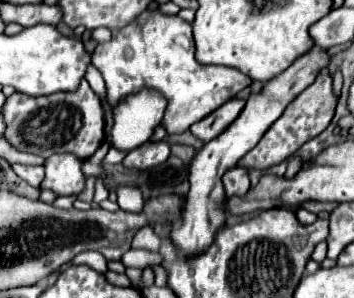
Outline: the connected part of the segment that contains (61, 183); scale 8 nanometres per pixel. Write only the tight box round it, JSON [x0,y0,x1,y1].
[41,154,85,196]

